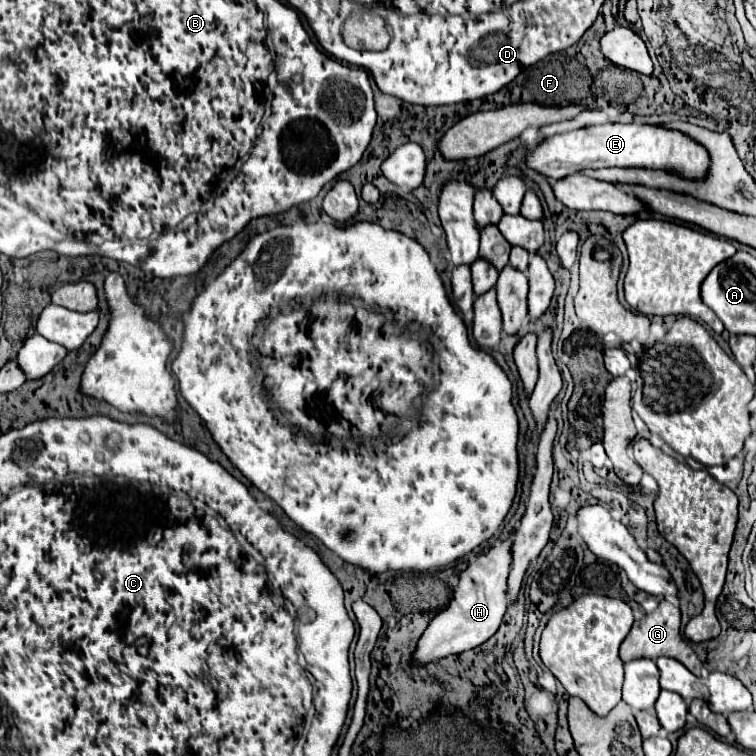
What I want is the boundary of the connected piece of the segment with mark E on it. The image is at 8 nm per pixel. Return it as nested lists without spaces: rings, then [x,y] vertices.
[[[600,124],[586,126],[570,132],[560,132],[544,138],[540,144],[526,152],[526,166],[546,176],[548,182],[576,174],[584,168],[610,168],[610,166],[638,166],[638,168],[664,168],[680,172],[680,176],[700,178],[708,172],[708,152],[688,140],[688,136],[648,124]]]

